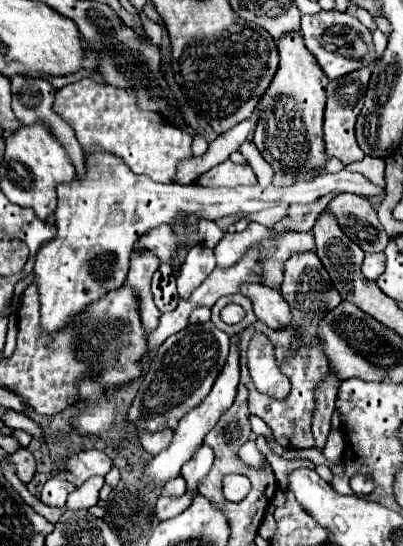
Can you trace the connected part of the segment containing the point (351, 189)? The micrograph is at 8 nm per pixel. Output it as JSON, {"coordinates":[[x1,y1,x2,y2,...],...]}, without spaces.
{"coordinates":[[95,149,89,155,85,155,85,177,75,175,71,183,57,185,57,195,59,195,59,203,57,203,57,211,55,211,57,235,39,249,37,261,35,261,35,281,39,287,39,301,41,301,41,325,43,325,45,333,55,333,65,325,65,321,73,313,81,313,81,309,85,309,89,303,93,303,93,299,99,299,105,293,119,289,127,277,129,255,131,255,133,245,137,243,139,235,143,235,145,231,149,231,153,227,159,227,163,223,173,225,173,221,177,221,179,215,197,215,201,219,215,221,219,217,235,215,235,213,257,213,257,211,275,207,279,203,287,203,287,205,311,203,331,191,355,193,355,195,365,195,365,197,383,193,381,187,367,181,361,173,351,173,347,169,343,169,339,173,331,173,331,175,319,175,309,183,299,181,293,187,255,185,255,187,233,187,233,189,207,189,207,187,177,185,177,183,163,185,163,183,151,181,145,175,135,175,113,153]]}

